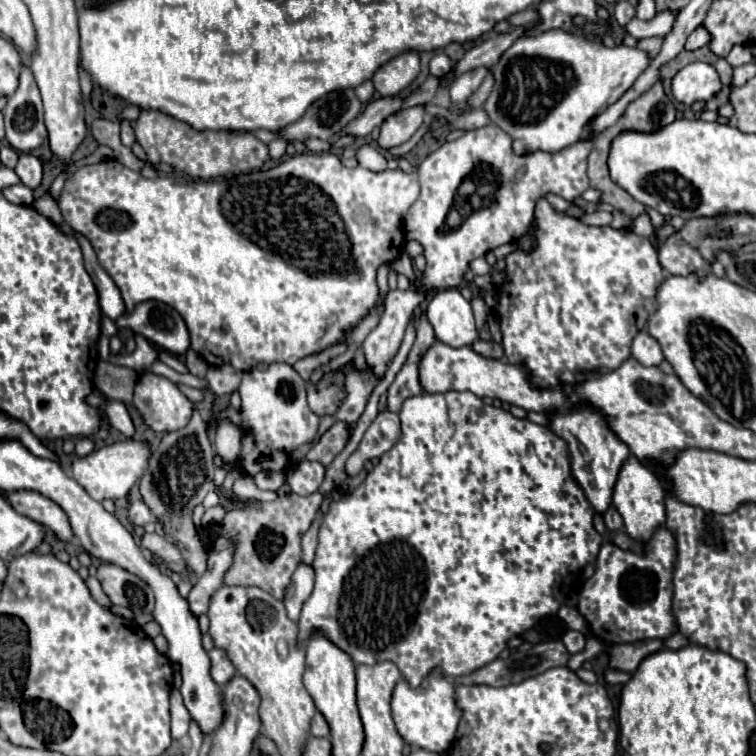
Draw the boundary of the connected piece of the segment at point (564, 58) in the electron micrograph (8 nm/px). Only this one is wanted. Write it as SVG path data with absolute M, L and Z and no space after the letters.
M548 30L516 40L494 66L494 88L484 102L490 122L512 138L516 154L550 152L574 146L592 136L592 118L636 82L648 68L646 52L628 46L606 48L602 40L590 40L578 32Z

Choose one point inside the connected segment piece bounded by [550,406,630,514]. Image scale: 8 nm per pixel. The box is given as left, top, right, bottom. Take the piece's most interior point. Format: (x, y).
(596, 455)

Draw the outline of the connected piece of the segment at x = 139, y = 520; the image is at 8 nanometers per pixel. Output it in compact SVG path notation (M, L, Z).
M144 500L132 502L132 506L130 506L130 516L128 516L128 518L130 518L132 524L138 524L138 526L144 526L144 524L148 524L148 522L154 520L152 510L148 510L148 506L146 506Z

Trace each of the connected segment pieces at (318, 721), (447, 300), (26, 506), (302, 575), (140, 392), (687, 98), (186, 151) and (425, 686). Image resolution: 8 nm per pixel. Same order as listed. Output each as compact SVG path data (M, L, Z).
M320 712L314 714L314 718L312 718L312 726L310 726L310 732L312 732L312 736L328 736L330 728L328 728L328 724L326 724L326 720L324 720L324 716L322 716Z
M456 288L436 292L428 304L426 316L436 338L448 346L470 346L478 338L472 306Z
M20 490L20 492L8 494L8 502L12 504L12 508L18 514L28 516L30 520L34 520L34 522L42 524L44 528L52 530L58 536L58 540L62 540L62 542L72 542L74 540L74 532L70 528L68 516L50 498L46 498L38 492Z
M300 564L292 576L292 582L284 594L284 606L286 606L286 612L290 616L290 620L298 620L300 616L300 610L302 610L302 604L308 600L310 592L312 592L312 586L314 586L314 572L310 566L306 564Z
M140 374L134 390L134 406L154 432L178 430L194 414L194 402L174 382L156 374Z
M692 62L672 78L674 98L686 106L708 102L722 90L718 72L706 62Z
M146 110L140 114L136 120L136 142L144 148L148 154L148 160L152 164L166 162L174 170L180 170L192 178L198 180L216 180L228 174L242 174L242 172L252 172L262 168L268 160L268 146L260 142L252 132L198 132L190 128L188 124L174 120L172 116L166 116L156 110Z
M438 670L426 676L418 688L410 688L406 680L400 680L392 692L392 718L398 734L410 746L444 754L454 740L456 726L460 720L460 710L456 708L456 702L454 702L452 680L442 676Z

